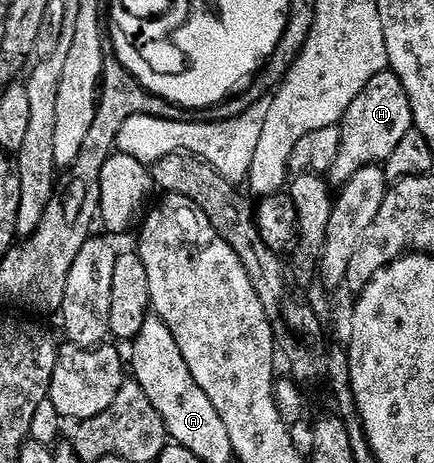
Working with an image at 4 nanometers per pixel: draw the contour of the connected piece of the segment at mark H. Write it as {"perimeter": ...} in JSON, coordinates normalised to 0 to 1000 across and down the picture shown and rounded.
{"perimeter":[[[889,149],[853,173],[853,181],[813,216],[793,246],[783,272],[783,341],[804,341],[820,359],[859,356],[862,346],[887,346],[901,337],[926,298],[954,276],[945,216],[926,173]]]}

